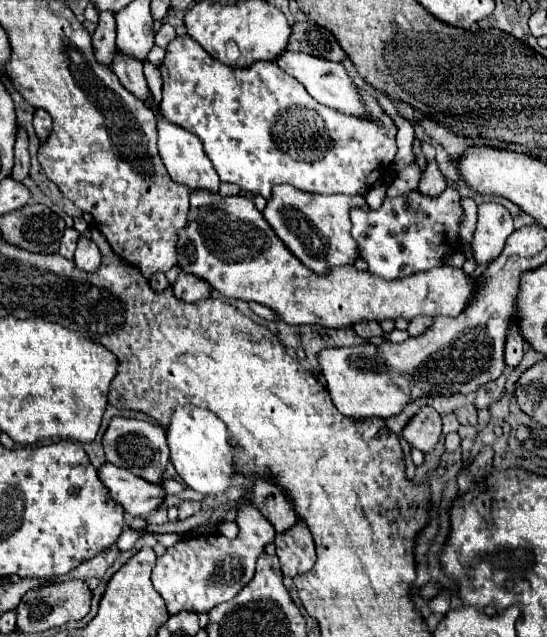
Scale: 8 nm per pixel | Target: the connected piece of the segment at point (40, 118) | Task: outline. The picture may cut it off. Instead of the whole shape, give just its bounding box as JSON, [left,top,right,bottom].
[33,109,51,141]

